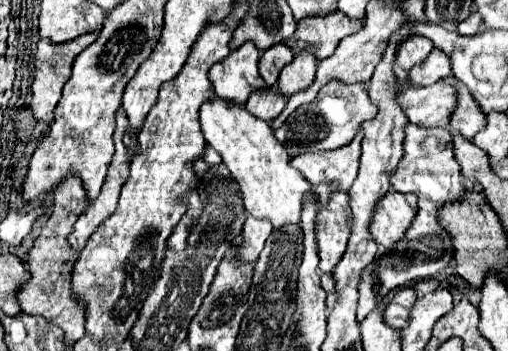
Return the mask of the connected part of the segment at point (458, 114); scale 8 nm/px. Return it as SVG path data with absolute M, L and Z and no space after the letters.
M450 75L450 77L442 79L442 81L456 89L456 107L454 107L454 111L450 115L448 129L458 131L466 139L472 139L486 123L484 113L480 111L476 101L472 101L472 95L468 93L468 87L464 83L456 81L454 75Z

